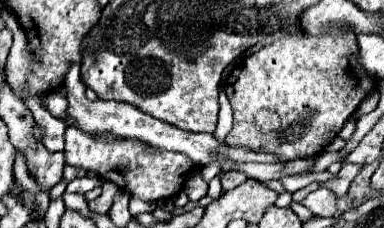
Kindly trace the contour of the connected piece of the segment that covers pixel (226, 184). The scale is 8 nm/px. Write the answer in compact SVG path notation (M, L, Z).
M230 171L230 173L222 173L220 175L220 183L222 183L222 191L230 191L234 187L238 187L242 181L246 181L246 173L242 171Z

